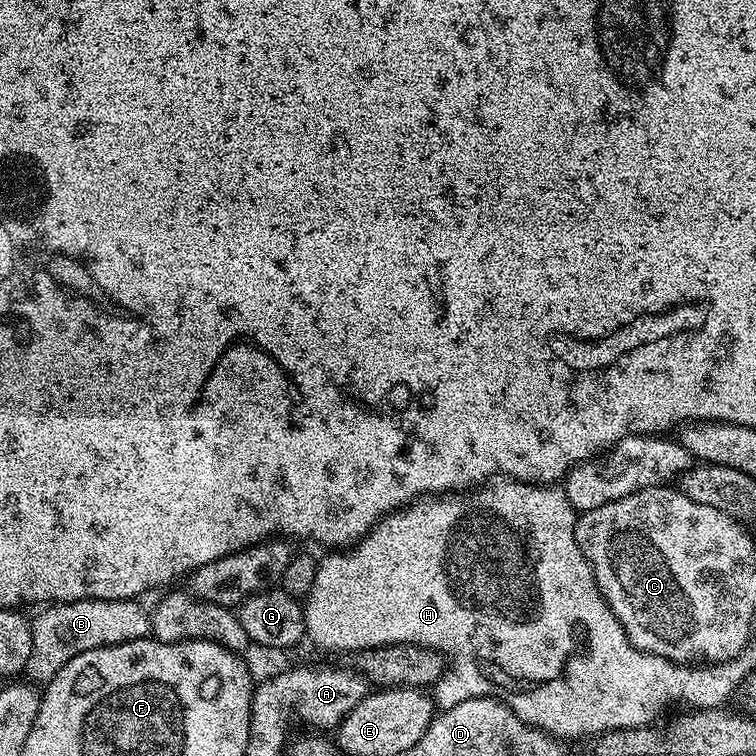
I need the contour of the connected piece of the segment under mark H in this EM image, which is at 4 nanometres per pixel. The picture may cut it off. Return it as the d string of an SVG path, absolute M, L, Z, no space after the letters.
M488 482L488 483L485 483L485 484L484 484L484 485L483 485L483 486L480 486L480 487L477 487L477 488L476 488L476 489L475 489L475 490L465 490L465 491L462 491L462 492L453 492L453 493L451 493L451 494L436 494L436 495L433 495L433 496L432 496L432 497L431 497L431 498L421 498L421 499L419 499L419 500L417 500L417 501L415 501L415 502L413 502L413 503L411 503L411 504L409 504L409 505L407 505L407 506L405 506L405 507L402 507L402 508L400 508L400 509L398 509L398 510L397 510L397 511L396 511L396 512L391 512L391 514L390 514L390 515L389 515L389 516L383 516L383 517L382 517L382 519L381 519L381 520L379 520L379 522L378 522L378 523L377 523L377 524L376 524L376 525L374 525L374 526L373 526L373 528L371 528L371 530L370 530L370 531L368 531L368 535L367 535L367 536L362 536L362 537L360 537L360 542L359 542L359 543L358 543L358 544L353 544L353 545L351 545L351 546L349 546L349 547L347 547L347 548L345 548L345 549L343 549L343 550L332 550L332 551L329 551L329 552L328 552L328 553L327 553L327 555L328 555L328 557L326 557L326 558L325 558L325 560L323 560L323 559L321 559L321 560L320 560L320 561L319 561L319 563L317 563L317 566L316 566L316 573L315 573L315 574L314 574L314 586L310 586L310 590L309 590L309 591L308 591L308 595L307 595L307 597L306 597L306 599L305 599L305 600L304 600L304 601L303 601L303 604L302 604L302 607L303 607L303 610L304 610L304 630L305 630L305 633L306 633L306 636L307 636L307 639L308 639L308 640L309 640L309 641L310 641L310 640L311 640L311 639L312 639L312 640L313 640L313 642L314 642L314 643L316 643L316 644L317 644L317 646L318 646L318 647L320 647L320 648L325 648L325 650L326 650L326 651L328 651L328 652L341 652L341 654L347 654L347 653L349 653L349 652L360 652L360 651L362 651L362 649L363 649L363 648L380 648L380 647L382 647L382 646L383 646L383 645L384 645L384 644L422 644L422 645L425 645L425 646L430 646L430 647L431 647L431 648L432 648L432 649L433 649L433 651L435 651L435 652L438 652L438 653L440 653L440 655L441 655L441 656L443 656L443 657L444 657L444 659L445 659L445 661L446 661L446 667L445 667L445 670L444 670L444 673L443 673L443 674L442 674L442 678L441 678L441 679L440 679L440 680L439 680L439 682L437 682L437 683L436 683L436 685L435 685L435 686L434 686L434 704L435 704L435 707L436 707L436 708L437 708L437 709L440 709L440 710L443 710L443 709L446 709L446 708L453 708L453 707L454 707L454 706L458 706L458 702L466 702L466 701L467 701L467 700L469 700L469 699L470 699L470 698L482 698L482 697L483 697L483 696L495 696L495 697L496 697L496 699L498 699L498 700L501 700L501 702L503 702L503 704L504 704L504 705L505 705L505 706L506 706L506 707L507 707L507 708L508 708L508 709L510 709L510 710L511 710L511 711L512 711L512 713L514 713L514 714L515 714L515 715L516 715L516 716L517 716L517 718L519 718L519 720L521 720L521 721L522 721L522 722L526 722L526 723L527 723L527 724L529 724L529 725L530 725L530 726L531 726L531 728L541 728L541 730L542 730L542 731L543 731L543 732L547 732L547 733L548 733L548 735L550 735L550 736L555 736L555 737L557 737L557 738L559 738L559 739L560 739L560 740L561 740L561 741L564 741L564 742L567 742L567 740L580 740L580 739L582 739L582 738L583 738L583 736L588 736L588 737L587 737L587 738L595 738L595 737L597 737L597 736L600 736L600 735L602 735L602 734L603 734L603 733L604 733L604 732L613 732L613 731L614 731L614 730L626 730L626 729L627 729L627 728L642 728L642 727L645 727L645 726L648 726L648 725L651 725L651 724L652 724L652 723L653 723L653 721L655 721L655 720L652 720L652 719L654 719L654 718L655 718L655 716L656 716L656 715L658 715L658 714L659 714L659 712L660 712L660 711L662 711L662 710L663 710L663 708L664 708L664 707L666 707L666 706L667 706L667 704L670 704L670 706L680 706L680 692L684 692L684 686L686 686L686 682L688 682L688 678L694 678L694 676L688 676L688 667L689 667L689 665L686 665L686 664L675 664L675 663L674 663L674 661L672 661L672 660L667 660L667 659L666 659L666 658L662 658L662 657L661 657L661 656L655 656L655 655L654 655L654 654L650 654L650 653L649 653L649 652L642 652L642 651L640 651L640 650L638 650L638 649L637 649L637 648L635 648L635 647L634 647L634 646L633 646L633 645L632 645L632 644L631 644L631 642L630 642L630 641L629 641L629 640L628 640L628 635L626 635L626 633L625 633L625 632L624 632L624 631L623 631L623 630L622 630L622 626L621 626L621 625L620 625L620 624L619 624L619 623L618 623L618 622L617 622L617 620L616 620L616 616L615 616L615 614L614 614L614 613L612 613L612 611L611 611L611 610L610 610L610 606L609 606L609 605L608 605L608 604L607 604L607 602L605 602L605 601L604 601L604 596L603 596L603 595L602 595L602 593L601 593L601 592L600 592L600 591L599 591L599 590L598 590L598 586L597 586L597 585L596 585L596 579L595 579L595 578L594 578L594 574L593 574L593 573L592 573L592 570L591 570L591 567L588 567L588 566L586 566L586 565L585 565L585 562L584 562L584 555L583 555L583 554L582 554L582 550L581 550L581 549L580 549L580 547L579 547L579 546L578 546L578 542L577 542L577 541L576 541L576 521L577 521L577 519L578 519L578 514L577 514L577 512L576 512L576 510L575 510L575 509L573 509L573 508L571 508L571 507L570 507L570 506L569 506L569 502L568 502L568 500L567 500L567 499L566 499L566 498L565 498L565 494L564 494L564 489L563 489L563 487L560 487L560 486L541 486L541 485L538 485L538 484L522 484L522 483L519 483L519 482Z

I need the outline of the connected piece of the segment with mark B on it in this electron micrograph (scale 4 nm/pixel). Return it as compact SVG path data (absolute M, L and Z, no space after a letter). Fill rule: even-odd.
M79 600L65 604L47 605L31 621L30 658L26 662L23 675L33 685L44 686L78 654L86 650L114 646L122 642L143 640L152 631L149 609L135 600Z

